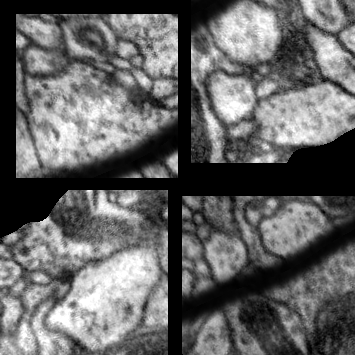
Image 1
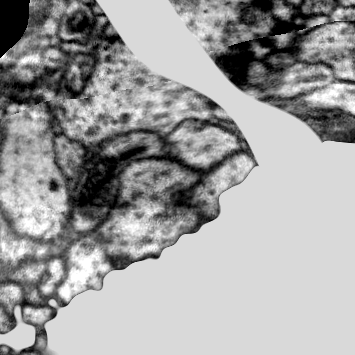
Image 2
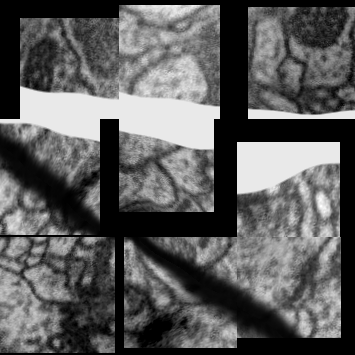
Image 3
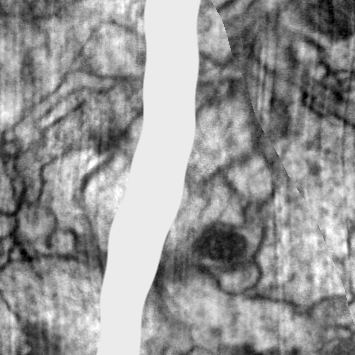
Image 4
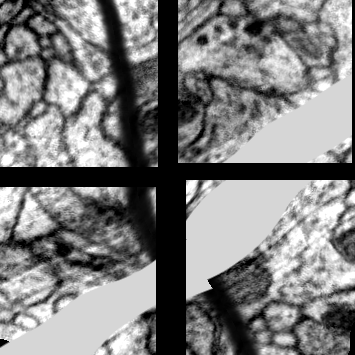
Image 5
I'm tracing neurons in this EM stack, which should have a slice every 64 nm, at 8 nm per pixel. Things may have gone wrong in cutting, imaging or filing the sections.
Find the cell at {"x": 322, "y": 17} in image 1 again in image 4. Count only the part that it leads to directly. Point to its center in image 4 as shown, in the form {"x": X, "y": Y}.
{"x": 304, "y": 53}

